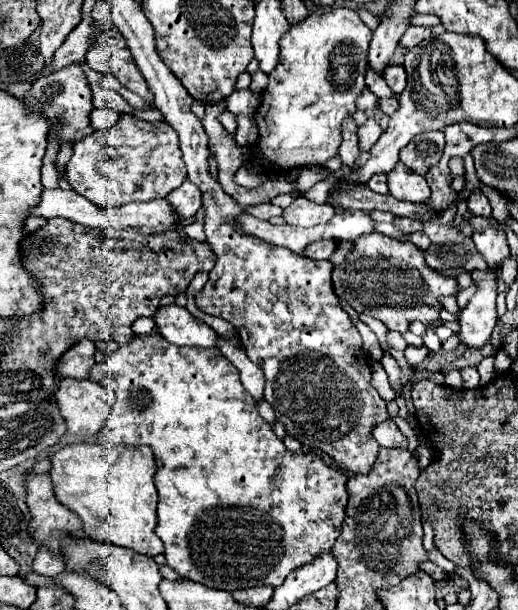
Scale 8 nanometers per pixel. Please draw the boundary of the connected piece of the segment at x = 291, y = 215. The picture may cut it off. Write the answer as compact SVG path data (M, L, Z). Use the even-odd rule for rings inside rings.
M297 196L289 208L283 210L283 218L289 224L299 224L299 226L313 226L321 222L329 222L335 214L335 208L331 204L315 204L307 200L305 196Z

